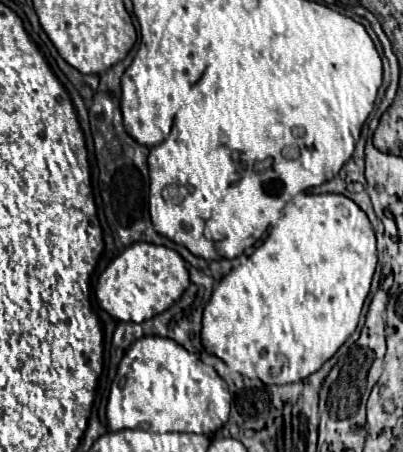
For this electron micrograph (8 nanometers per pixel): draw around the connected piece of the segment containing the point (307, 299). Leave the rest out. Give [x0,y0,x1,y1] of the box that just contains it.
[201,193,377,386]

